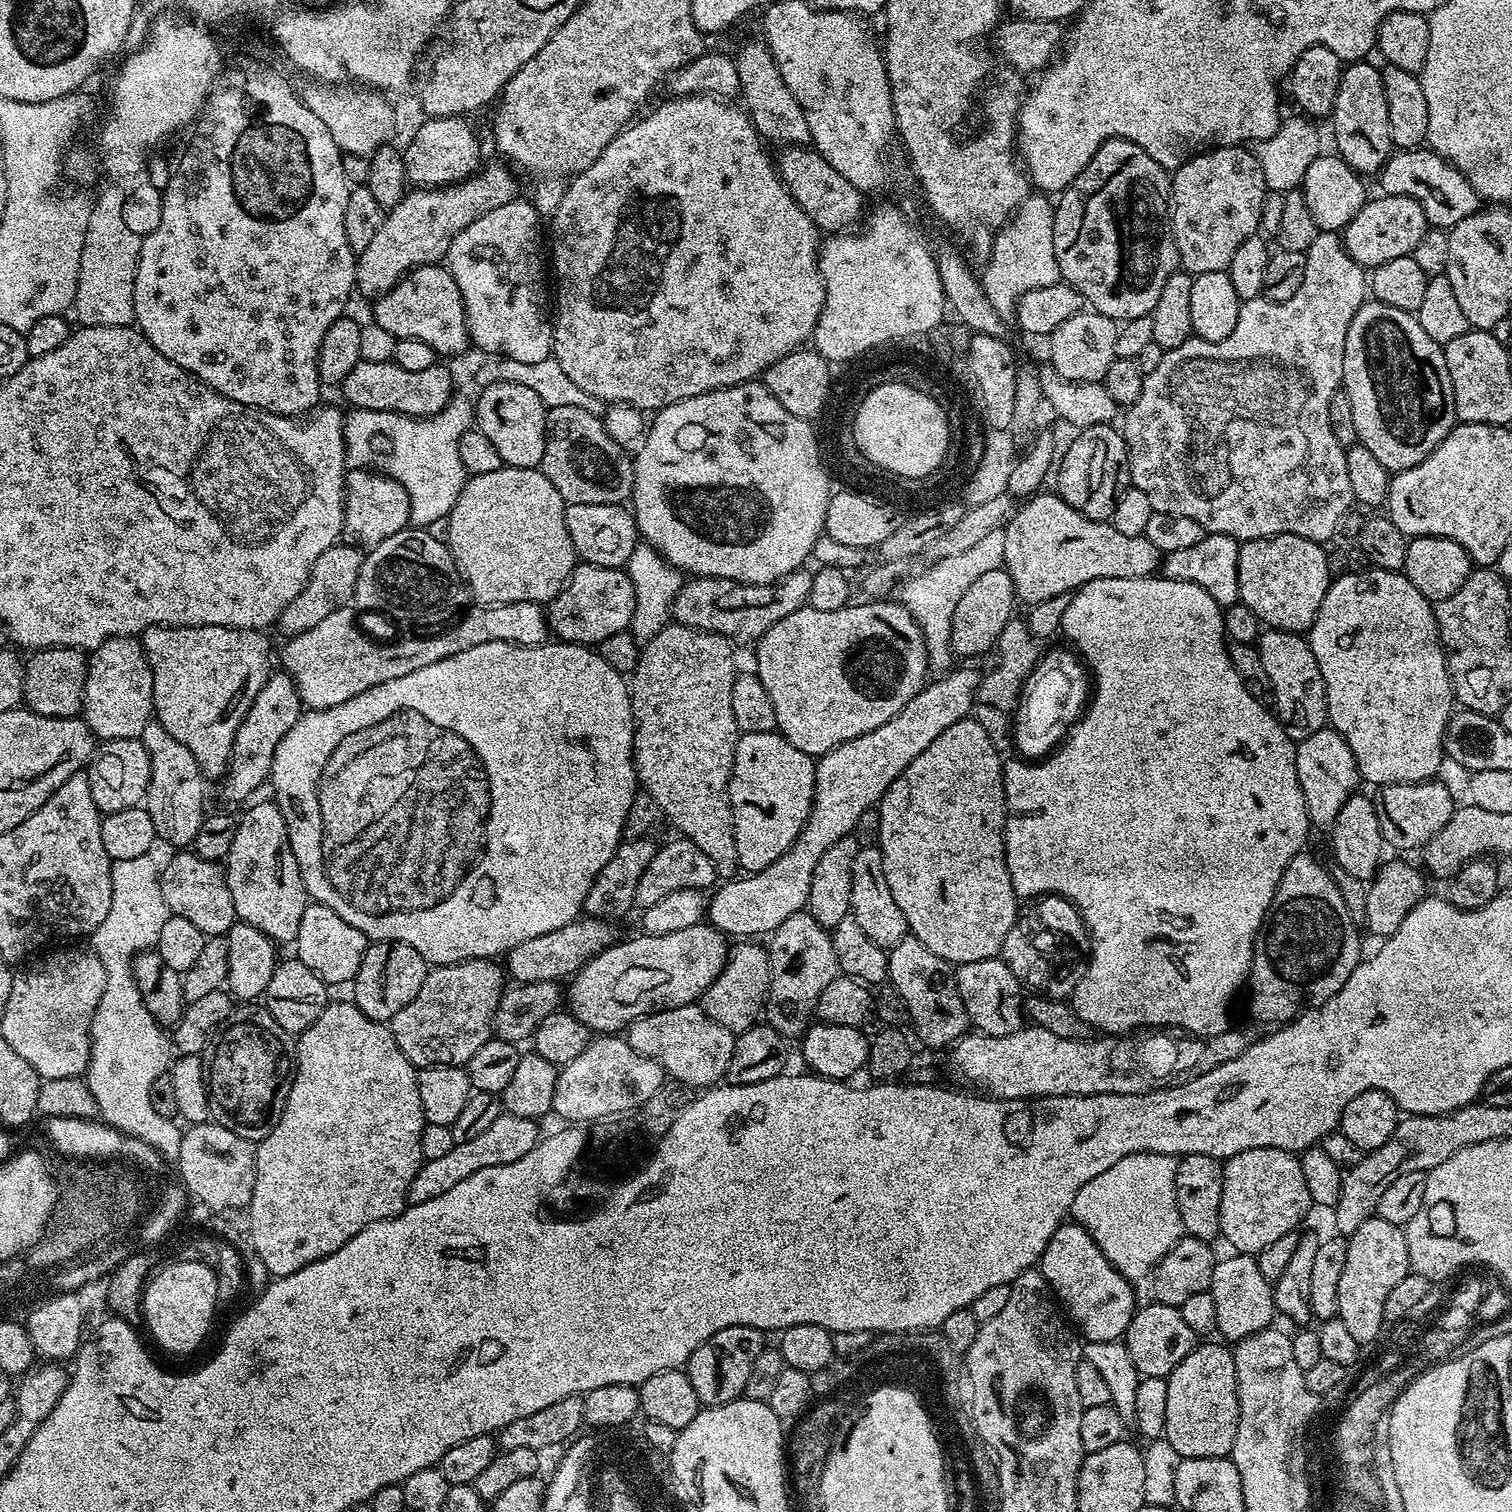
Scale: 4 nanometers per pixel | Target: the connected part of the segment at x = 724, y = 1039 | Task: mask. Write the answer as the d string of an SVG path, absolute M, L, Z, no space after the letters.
M695 1003L638 1017L628 1025L626 1039L638 1054L662 1065L671 1079L681 1080L697 1090L707 1090L727 1077L736 1036L726 1030L726 1026L718 1026L718 1022Z

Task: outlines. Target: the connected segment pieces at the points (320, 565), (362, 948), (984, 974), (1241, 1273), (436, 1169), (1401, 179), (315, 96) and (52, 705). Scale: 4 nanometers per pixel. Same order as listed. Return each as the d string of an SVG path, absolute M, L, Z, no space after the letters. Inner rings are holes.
M351 542L334 543L330 546L330 550L326 550L318 557L318 562L314 562L306 586L302 586L298 598L294 598L294 602L290 602L286 610L282 610L278 629L280 628L284 638L291 638L311 630L312 627L318 626L318 622L334 614L334 610L349 607L364 557L365 553Z
M309 902L302 914L302 922L298 926L298 934L294 945L295 959L302 962L302 966L310 966L318 978L322 978L329 986L335 984L347 985L358 974L358 966L362 966L362 958L369 946L369 939L346 918L338 918L330 906L322 906Z
M993 958L982 962L966 962L955 969L955 974L962 1006L966 1006L968 1023L977 1033L1005 1036L1025 1027L1025 993L1020 980L1014 978L1010 966L1006 966L1003 960Z
M1228 1254L1225 1258L1217 1259L1214 1266L1214 1278L1210 1289L1214 1298L1214 1306L1218 1310L1216 1332L1224 1335L1228 1342L1245 1340L1269 1327L1272 1319L1277 1319L1276 1293L1273 1281L1258 1270L1256 1256L1252 1254ZM1228 1339L1228 1340L1227 1340Z
M501 1111L500 1116L483 1134L478 1134L478 1138L470 1138L470 1142L456 1144L450 1154L443 1158L425 1160L421 1164L418 1174L414 1174L414 1182L410 1182L408 1191L408 1204L421 1204L430 1202L430 1198L439 1198L441 1194L446 1194L446 1190L458 1186L470 1174L482 1170L486 1166L502 1166L510 1162L518 1162L522 1154L530 1154L534 1146L542 1139L541 1125L530 1118L518 1118L514 1114Z
M1427 147L1393 151L1384 167L1378 173L1379 191L1386 196L1405 196L1414 198L1426 214L1429 225L1434 228L1450 230L1462 218L1480 211L1482 197L1472 189L1470 182L1444 157Z
M312 88L303 93L302 99L314 115L322 118L330 138L340 147L341 153L349 152L355 156L371 157L373 152L385 147L396 128L396 116L392 108L376 90L364 92L343 92L340 88Z
M41 648L24 664L23 703L46 718L79 717L84 706L88 656L79 648Z

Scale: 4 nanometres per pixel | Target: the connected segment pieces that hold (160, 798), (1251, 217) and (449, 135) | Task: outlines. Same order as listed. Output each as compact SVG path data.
M155 722L142 730L139 738L150 754L150 786L146 790L142 806L154 821L154 830L161 841L173 844L180 850L191 845L206 815L204 809L204 771L198 766L194 754L182 746L167 730Z
M1244 146L1213 148L1210 152L1192 156L1182 167L1175 169L1170 176L1170 227L1183 271L1199 274L1227 270L1238 246L1242 246L1246 238L1257 235L1261 227L1265 191L1262 166L1258 166L1255 151Z
M434 116L423 121L425 124L413 134L412 141L402 148L409 185L418 188L443 188L445 184L457 184L459 180L465 180L466 177L480 171L480 140L466 121L464 116Z

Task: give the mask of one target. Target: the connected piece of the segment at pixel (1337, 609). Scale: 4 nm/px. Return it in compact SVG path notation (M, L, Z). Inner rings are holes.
M1369 566L1363 572L1345 571L1331 581L1326 590L1326 598L1322 598L1322 606L1318 606L1318 614L1311 628L1306 633L1308 645L1314 650L1314 658L1318 662L1318 670L1322 670L1322 682L1326 686L1326 702L1328 703L1328 724L1350 746L1354 754L1354 762L1360 771L1361 781L1368 780L1375 786L1386 784L1417 784L1422 780L1431 780L1440 768L1440 759L1445 759L1444 730L1454 711L1452 695L1452 679L1448 673L1448 660L1444 656L1444 648L1440 645L1440 632L1436 628L1436 614L1433 601L1428 600L1407 580L1403 571L1391 572L1385 568Z

